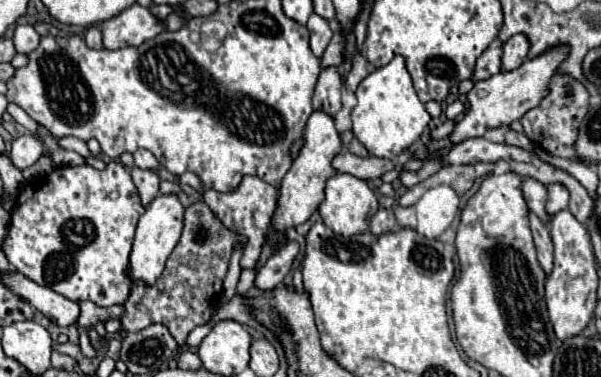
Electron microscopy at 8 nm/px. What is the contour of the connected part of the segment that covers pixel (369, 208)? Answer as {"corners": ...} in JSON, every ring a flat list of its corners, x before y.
{"corners":[[335,173,329,181,327,181,327,187,325,187,325,199,323,203,319,205,319,213,321,213,321,219,323,223,333,229,335,233,339,235,345,235,345,237,351,237,351,235,357,235,357,233,365,233,369,229,369,219,371,215,379,209,379,203,377,203,377,197,375,193,369,189,367,181,363,179,357,179,353,175,347,175,347,173]]}

